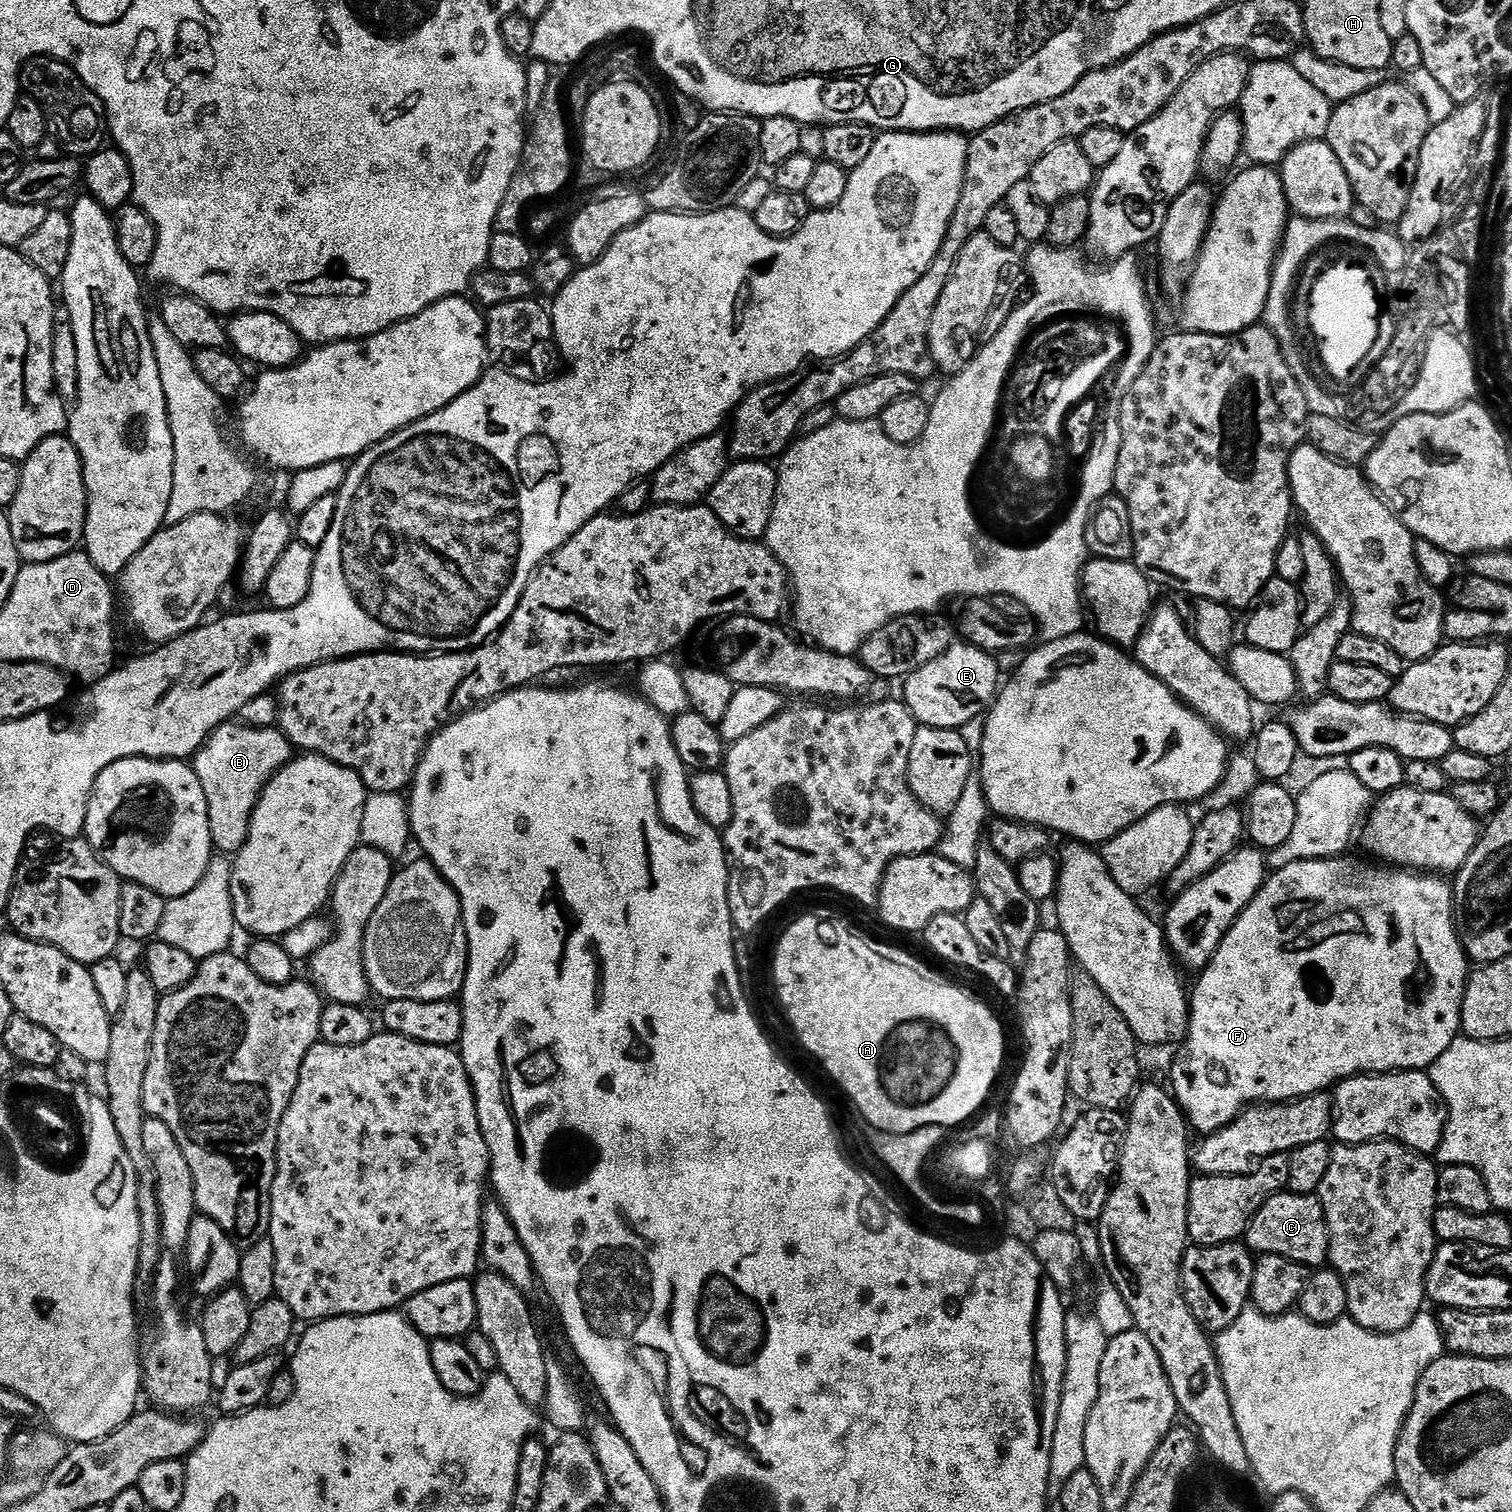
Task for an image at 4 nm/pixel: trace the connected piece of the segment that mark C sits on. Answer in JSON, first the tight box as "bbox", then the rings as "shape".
{"bbox":[1246,1190,1328,1270],"shape":[[[1287,1190],[1271,1196],[1256,1211],[1246,1233],[1246,1244],[1260,1256],[1281,1256],[1319,1270],[1328,1264],[1328,1227],[1319,1195],[1298,1194]]]}

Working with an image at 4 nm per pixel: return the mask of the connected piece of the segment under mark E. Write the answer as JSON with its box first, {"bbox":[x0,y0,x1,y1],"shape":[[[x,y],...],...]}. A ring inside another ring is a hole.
{"bbox":[907,642,1002,730],"shape":[[[954,642],[952,645],[939,656],[936,660],[932,660],[926,665],[925,668],[920,669],[918,672],[913,672],[910,679],[907,681],[908,688],[914,695],[920,696],[920,700],[924,704],[936,704],[940,700],[940,704],[944,708],[918,708],[918,706],[912,708],[912,717],[915,718],[917,725],[925,728],[954,728],[957,730],[963,730],[966,726],[966,722],[971,720],[981,719],[989,711],[990,705],[995,701],[998,695],[998,689],[1002,684],[1002,676],[1000,680],[1000,668],[996,665],[997,657],[991,652],[983,652],[980,648],[974,647],[974,645],[967,642]]]}

